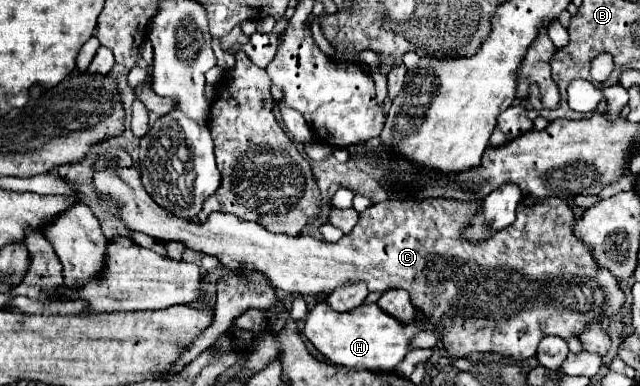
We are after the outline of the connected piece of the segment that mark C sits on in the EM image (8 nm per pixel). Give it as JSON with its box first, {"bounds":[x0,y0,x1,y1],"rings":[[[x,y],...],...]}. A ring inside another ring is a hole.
{"bounds":[93,152,623,362],"rings":[[[129,152],[111,158],[101,156],[93,172],[97,192],[121,204],[119,218],[127,224],[127,228],[143,232],[161,242],[181,240],[191,250],[215,256],[229,270],[261,272],[267,278],[269,286],[277,290],[301,296],[315,296],[319,292],[333,292],[337,286],[345,282],[357,282],[357,280],[365,280],[371,292],[387,292],[393,288],[407,290],[411,296],[411,304],[419,312],[419,318],[425,318],[425,322],[441,334],[439,338],[443,342],[443,348],[455,358],[497,352],[501,356],[509,356],[521,362],[535,356],[537,344],[543,336],[553,334],[565,340],[577,336],[587,326],[589,320],[603,316],[603,302],[605,302],[605,320],[611,320],[623,308],[623,292],[615,276],[609,274],[607,268],[601,268],[591,248],[585,246],[585,242],[573,234],[575,218],[561,198],[539,200],[533,196],[525,196],[519,202],[517,220],[505,230],[495,232],[493,238],[477,246],[461,238],[461,228],[471,220],[475,210],[481,206],[479,200],[467,204],[445,198],[423,202],[389,198],[361,212],[359,222],[351,234],[343,236],[335,244],[327,244],[311,236],[293,238],[285,234],[273,234],[267,232],[257,222],[247,222],[225,212],[213,212],[205,222],[179,218],[163,210],[159,204],[155,204],[155,200],[145,192],[139,168],[133,164]]]}

